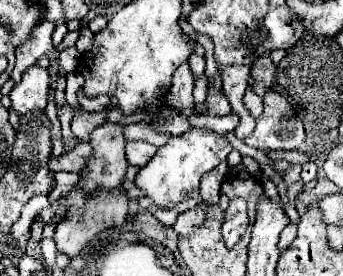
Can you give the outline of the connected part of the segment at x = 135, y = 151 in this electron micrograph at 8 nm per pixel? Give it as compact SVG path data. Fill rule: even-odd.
M126 142L126 160L128 164L134 164L138 168L146 166L150 162L150 158L156 154L156 146L148 144L148 142Z

